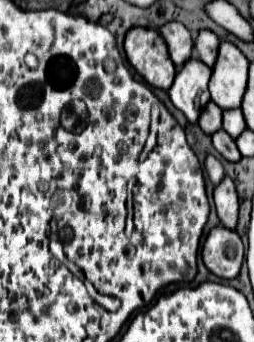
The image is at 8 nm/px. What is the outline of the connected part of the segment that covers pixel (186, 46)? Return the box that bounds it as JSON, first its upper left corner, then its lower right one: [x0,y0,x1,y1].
[159,21,193,69]

